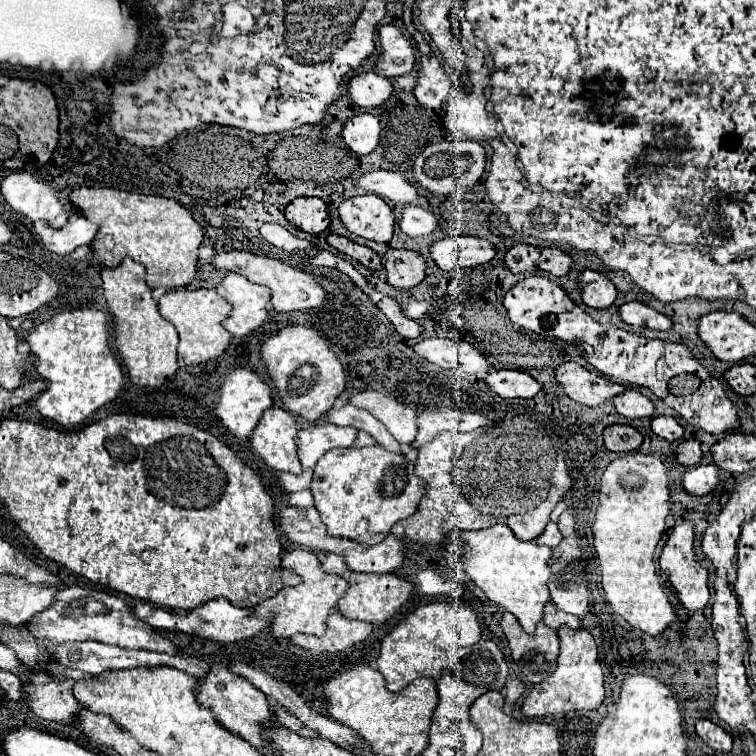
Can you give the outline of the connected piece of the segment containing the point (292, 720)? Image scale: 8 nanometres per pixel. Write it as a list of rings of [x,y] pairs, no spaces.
[[[276,703],[276,705],[274,706],[273,711],[278,721],[284,727],[298,733],[298,735],[302,735],[302,737],[318,737],[318,733],[316,733],[316,731],[312,731],[312,729],[308,729],[306,725],[302,725],[302,722],[298,718],[295,718],[293,714],[286,711],[278,703]]]

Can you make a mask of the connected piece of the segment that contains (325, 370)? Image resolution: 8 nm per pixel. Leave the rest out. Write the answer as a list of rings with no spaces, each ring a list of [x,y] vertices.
[[[304,325],[284,327],[260,347],[260,357],[266,363],[266,373],[276,387],[284,409],[314,423],[332,409],[336,397],[344,391],[344,367],[328,349],[324,337]]]

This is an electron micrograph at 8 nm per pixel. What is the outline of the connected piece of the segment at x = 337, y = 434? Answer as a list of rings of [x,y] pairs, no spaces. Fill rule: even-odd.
[[[332,423],[312,425],[298,431],[296,453],[302,467],[312,467],[328,451],[336,447],[350,447],[358,431],[352,427],[336,427]]]

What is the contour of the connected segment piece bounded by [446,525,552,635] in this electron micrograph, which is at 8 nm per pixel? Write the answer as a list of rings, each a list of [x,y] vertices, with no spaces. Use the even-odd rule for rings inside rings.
[[[492,525],[488,529],[480,529],[480,531],[454,531],[448,535],[448,545],[446,545],[446,567],[448,571],[456,571],[456,567],[464,569],[464,573],[468,575],[468,579],[486,593],[486,597],[504,607],[506,611],[510,611],[522,625],[522,629],[526,633],[534,633],[536,623],[542,621],[542,609],[544,605],[550,601],[550,593],[548,593],[548,581],[552,577],[550,569],[548,569],[548,559],[552,555],[552,549],[548,549],[546,545],[540,547],[534,541],[520,541],[514,537],[514,533],[506,527],[506,525]]]

